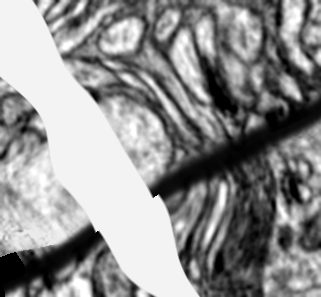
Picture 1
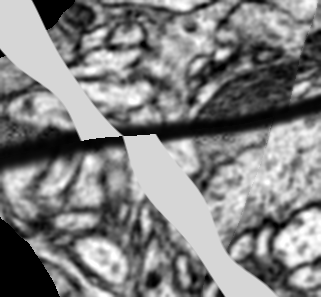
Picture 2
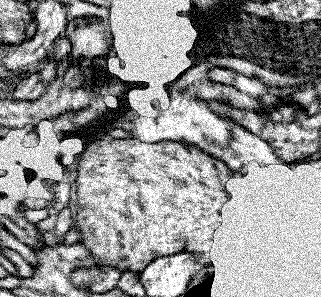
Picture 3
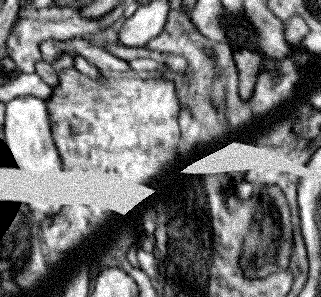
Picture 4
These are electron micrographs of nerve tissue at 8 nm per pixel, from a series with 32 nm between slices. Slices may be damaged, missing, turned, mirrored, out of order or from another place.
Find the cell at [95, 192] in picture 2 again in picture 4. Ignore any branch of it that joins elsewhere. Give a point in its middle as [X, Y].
[209, 16]

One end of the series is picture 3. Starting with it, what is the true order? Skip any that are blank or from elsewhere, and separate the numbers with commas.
3, 4, 1, 2

